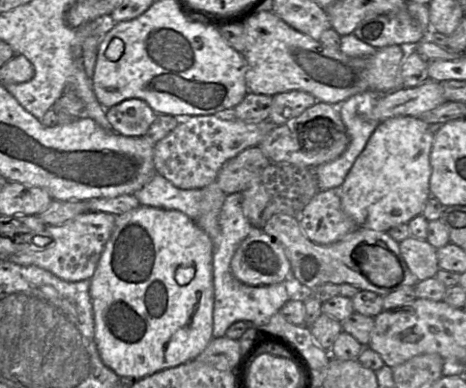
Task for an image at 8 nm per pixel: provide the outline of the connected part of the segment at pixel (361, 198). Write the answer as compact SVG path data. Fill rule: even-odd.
M397 116L381 121L340 186L344 212L358 228L387 232L421 215L430 195L430 152L434 134L419 117Z

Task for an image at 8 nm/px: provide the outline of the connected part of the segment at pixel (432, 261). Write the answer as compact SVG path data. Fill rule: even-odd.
M408 237L399 243L401 255L418 281L435 277L438 266L437 249L426 240Z

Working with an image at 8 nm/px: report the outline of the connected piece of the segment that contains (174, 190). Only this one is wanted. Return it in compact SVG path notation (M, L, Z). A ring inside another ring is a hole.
M155 173L151 180L141 189L137 190L133 195L143 206L163 208L166 210L178 210L185 213L192 220L195 220L199 214L201 194L201 189L178 188L162 175Z

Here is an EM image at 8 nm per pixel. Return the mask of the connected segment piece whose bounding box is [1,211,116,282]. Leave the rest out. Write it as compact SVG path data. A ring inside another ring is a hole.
M88 211L79 214L60 225L48 225L52 242L46 246L46 249L18 252L1 257L23 266L38 266L69 282L90 279L104 246L113 232L115 218L115 215L106 212Z

